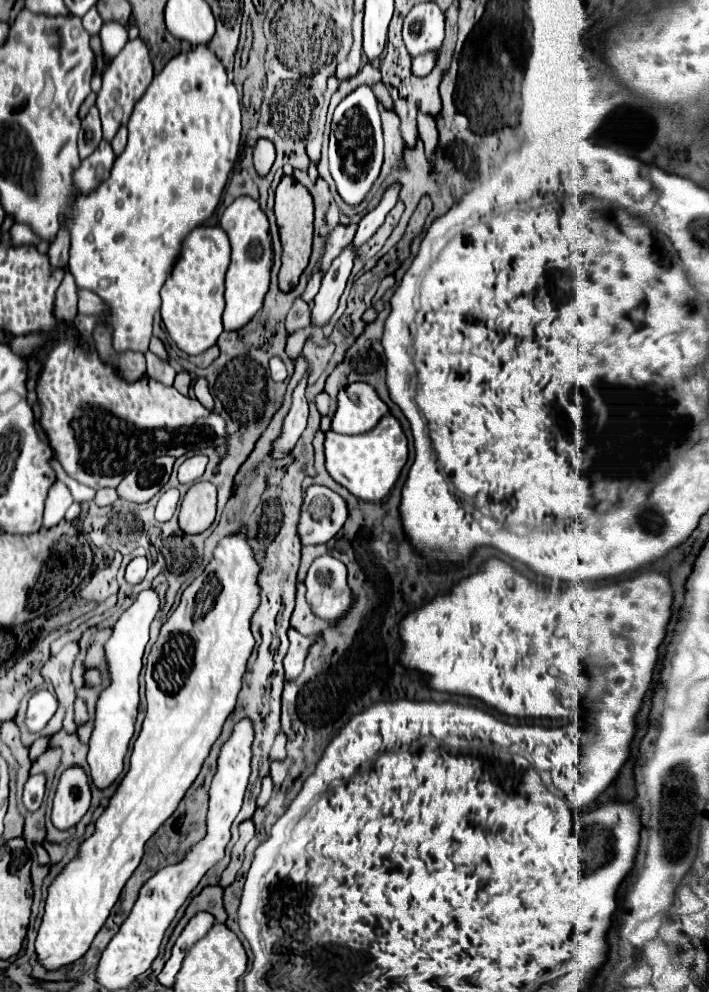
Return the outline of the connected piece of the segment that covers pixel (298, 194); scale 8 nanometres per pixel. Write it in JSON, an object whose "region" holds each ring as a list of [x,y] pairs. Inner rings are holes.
{"region":[[[282,177],[280,185],[276,187],[274,213],[276,213],[276,223],[278,223],[280,241],[282,241],[282,267],[278,273],[278,285],[280,285],[280,291],[290,291],[292,287],[296,287],[302,271],[306,269],[310,249],[312,249],[314,205],[312,205],[312,197],[308,189],[292,177]]]}

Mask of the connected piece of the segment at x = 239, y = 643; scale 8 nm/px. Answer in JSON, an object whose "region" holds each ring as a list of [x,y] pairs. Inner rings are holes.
{"region":[[[242,527],[234,535],[224,537],[216,549],[204,573],[196,577],[182,593],[178,607],[162,625],[158,641],[148,655],[146,667],[146,699],[148,711],[142,731],[134,743],[130,757],[130,771],[120,781],[108,807],[96,821],[92,837],[80,843],[76,857],[56,875],[48,887],[46,911],[36,937],[36,953],[46,969],[58,969],[80,959],[94,935],[100,931],[110,915],[110,909],[120,897],[122,887],[138,867],[144,855],[144,843],[156,833],[156,829],[174,813],[180,799],[202,769],[204,759],[210,753],[212,743],[218,739],[226,717],[236,705],[240,691],[240,679],[246,669],[246,661],[254,649],[254,637],[250,631],[250,619],[260,607],[260,577],[262,565],[256,561],[252,547],[248,545],[248,529]]]}

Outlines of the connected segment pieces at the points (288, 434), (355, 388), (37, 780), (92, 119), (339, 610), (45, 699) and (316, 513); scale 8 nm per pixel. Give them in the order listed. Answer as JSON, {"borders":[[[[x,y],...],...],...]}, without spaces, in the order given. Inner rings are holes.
{"borders":[[[[306,369],[304,377],[300,379],[300,383],[296,385],[294,393],[292,393],[292,409],[290,413],[286,415],[286,421],[284,421],[284,431],[282,435],[276,439],[274,443],[274,457],[280,457],[280,455],[286,455],[286,451],[290,451],[296,441],[300,439],[304,427],[306,427],[306,419],[308,419],[308,401],[304,397],[304,389],[306,389],[306,381],[308,381],[308,375],[310,375],[310,369]]],[[[352,383],[338,393],[332,431],[344,435],[366,433],[376,427],[384,415],[388,415],[388,407],[380,401],[374,387],[368,387],[368,383]],[[352,395],[356,395],[358,401],[352,401]]],[[[30,775],[30,779],[24,785],[24,793],[22,793],[22,803],[28,811],[36,811],[42,805],[42,797],[44,797],[44,785],[46,785],[46,777],[44,775]]],[[[90,107],[88,115],[82,121],[82,129],[80,129],[80,135],[78,135],[80,159],[86,159],[88,155],[92,155],[100,141],[102,141],[102,129],[100,129],[98,109],[96,107]]],[[[322,555],[314,559],[304,579],[306,601],[312,607],[312,613],[324,621],[342,619],[352,607],[352,589],[346,581],[346,567],[342,569],[340,561]]],[[[40,689],[36,693],[32,693],[30,701],[28,701],[28,711],[26,711],[26,727],[28,731],[42,731],[46,727],[46,723],[50,721],[50,717],[54,715],[58,707],[56,695],[52,695],[48,689]]],[[[322,485],[308,487],[298,521],[302,545],[328,543],[342,529],[346,517],[348,509],[338,493]]]]}

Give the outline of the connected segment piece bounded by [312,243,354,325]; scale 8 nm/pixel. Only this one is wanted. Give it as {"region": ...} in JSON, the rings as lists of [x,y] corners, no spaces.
{"region":[[[352,243],[344,247],[344,251],[332,261],[330,269],[326,271],[322,279],[322,287],[318,295],[314,297],[314,307],[312,307],[312,323],[324,325],[332,317],[332,313],[338,307],[338,299],[346,287],[346,281],[352,271],[352,261],[354,261],[354,249]]]}

